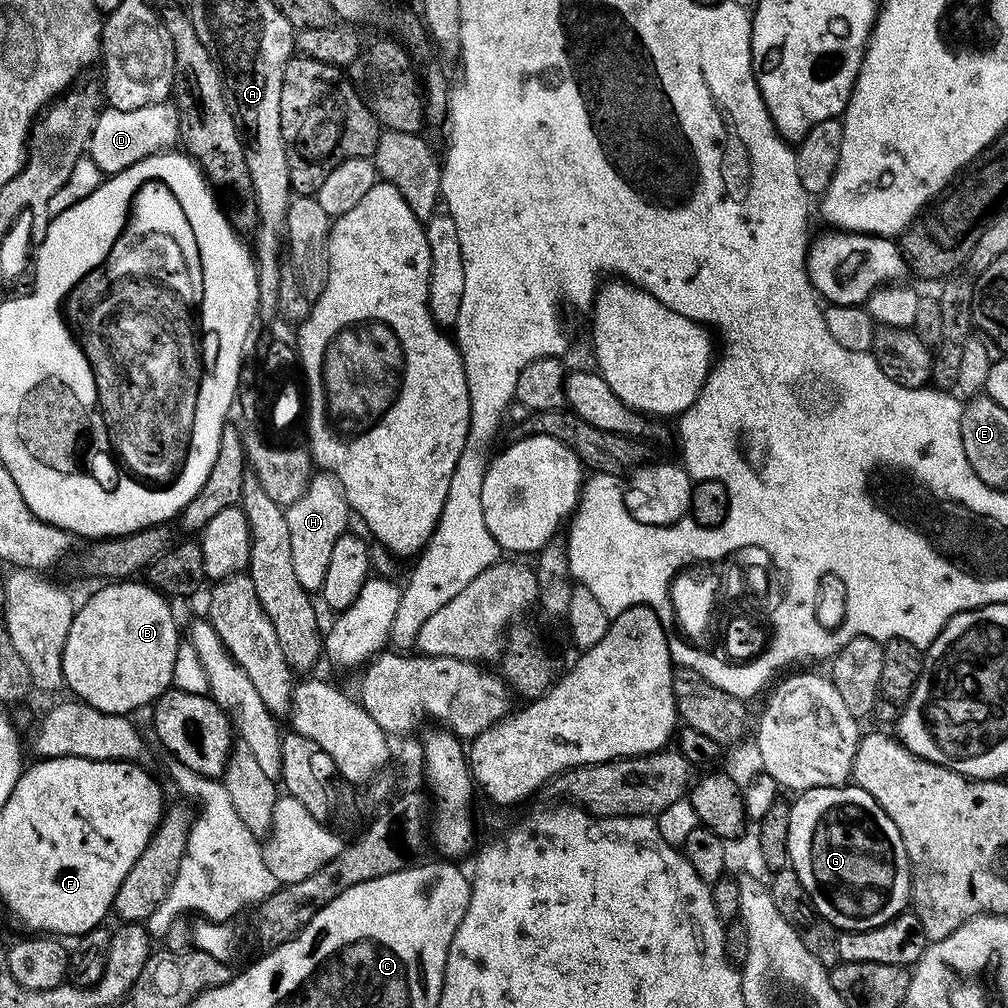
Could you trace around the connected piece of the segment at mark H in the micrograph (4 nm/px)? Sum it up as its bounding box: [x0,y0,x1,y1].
[285,470,349,594]

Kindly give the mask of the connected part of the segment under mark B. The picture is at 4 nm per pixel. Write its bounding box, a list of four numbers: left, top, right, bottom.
[62,578,180,714]

